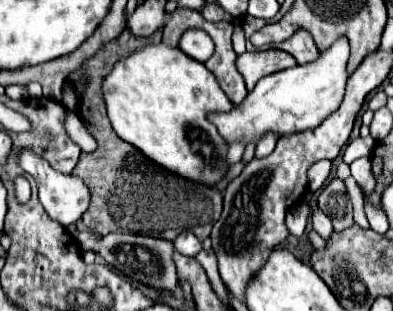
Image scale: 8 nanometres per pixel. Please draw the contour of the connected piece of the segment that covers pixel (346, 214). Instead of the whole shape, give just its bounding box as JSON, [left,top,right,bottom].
[318,177,354,231]

